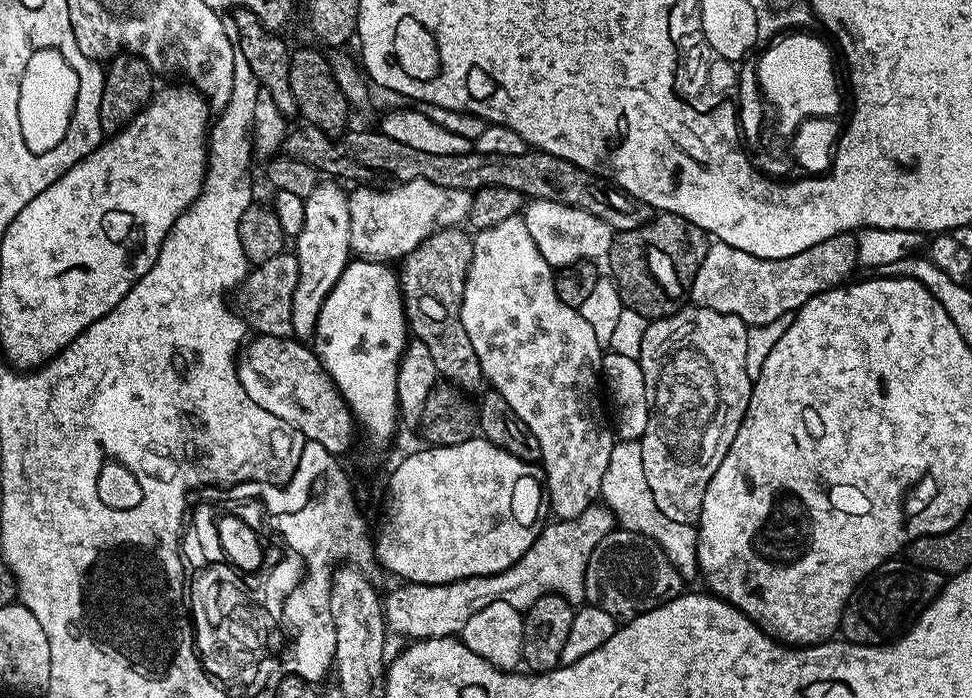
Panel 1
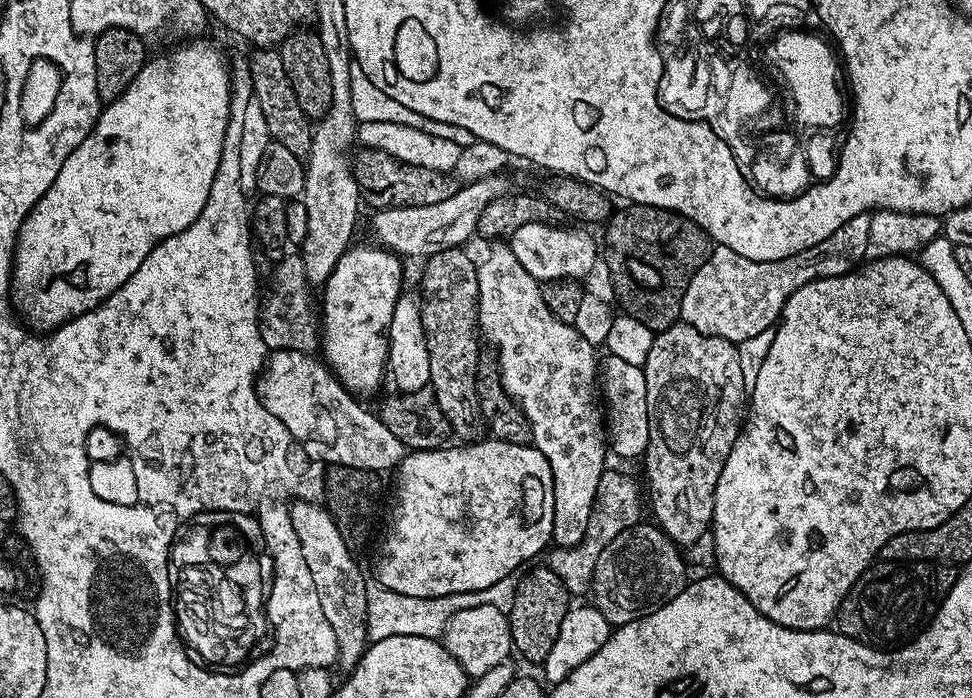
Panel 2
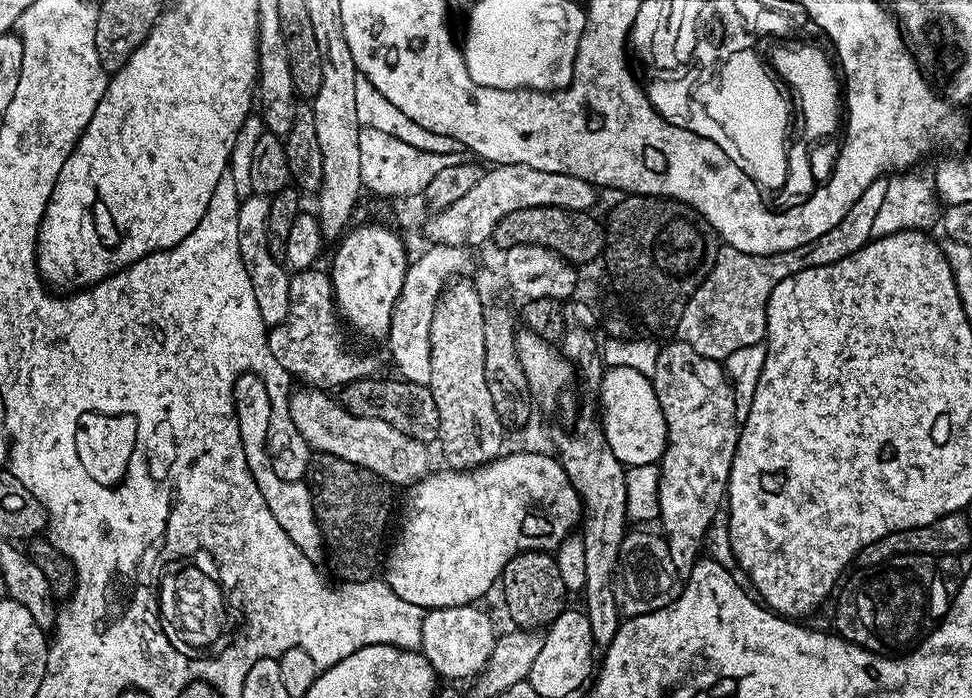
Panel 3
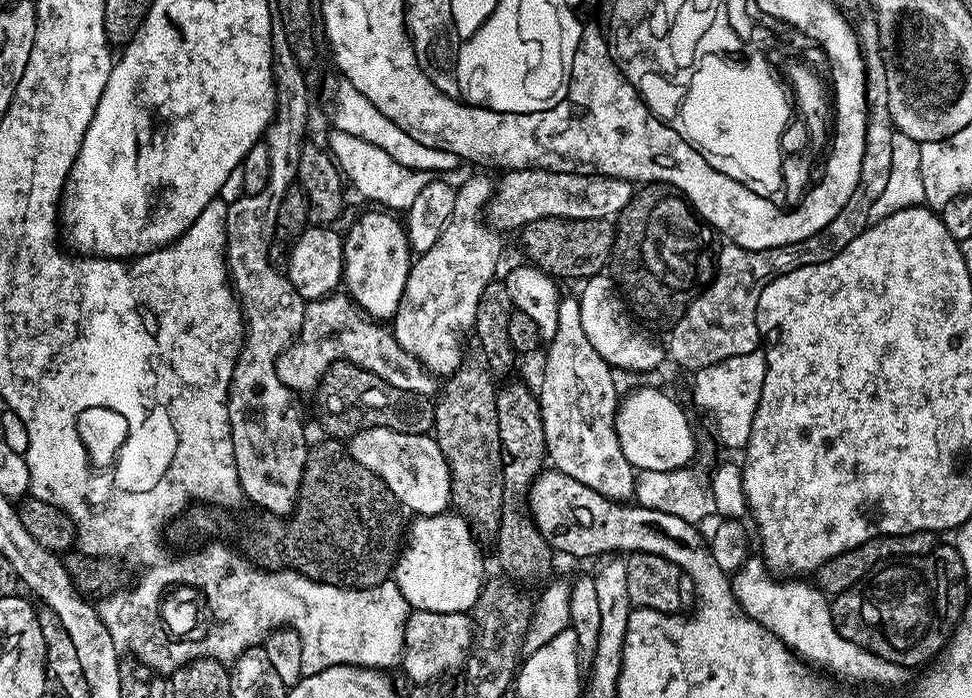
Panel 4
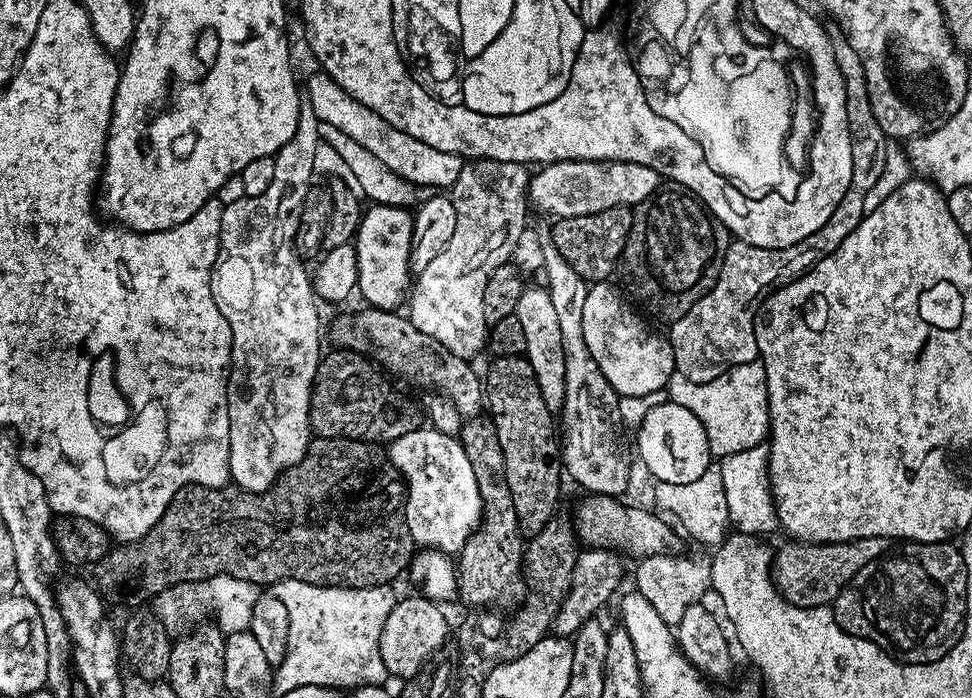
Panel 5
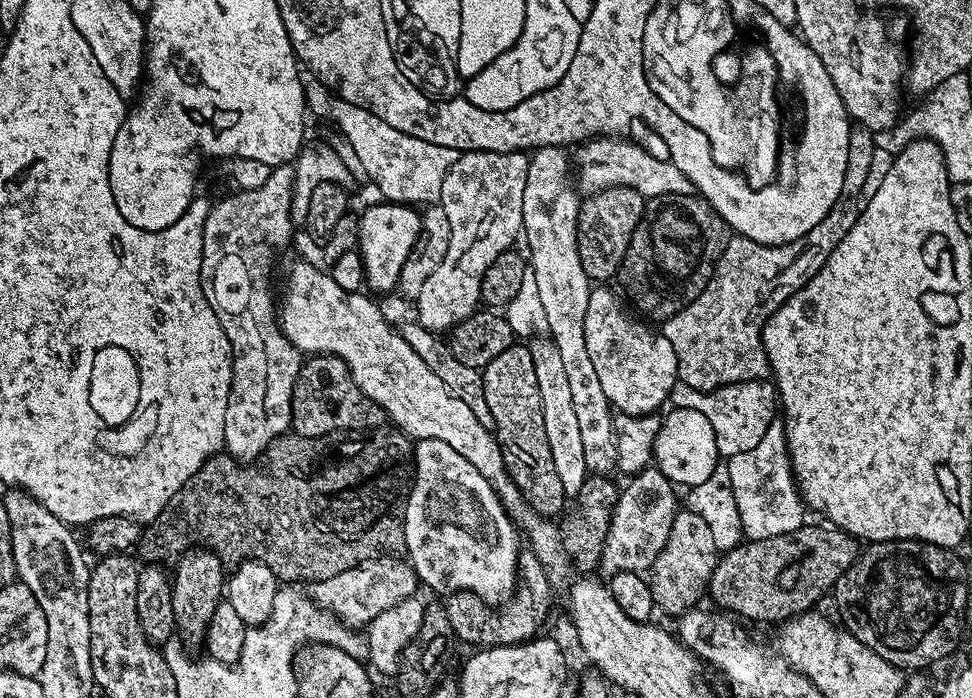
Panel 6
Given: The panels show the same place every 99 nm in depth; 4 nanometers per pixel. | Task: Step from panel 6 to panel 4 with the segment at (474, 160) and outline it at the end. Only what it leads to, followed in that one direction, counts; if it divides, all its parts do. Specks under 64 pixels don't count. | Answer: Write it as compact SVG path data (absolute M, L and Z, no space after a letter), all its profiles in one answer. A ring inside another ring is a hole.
M472 176L464 185L456 188L454 214L442 230L438 242L430 250L419 253L408 269L406 286L402 290L402 302L398 302L396 315L390 321L392 332L404 350L414 354L431 370L437 378L447 378L456 372L464 363L464 332L456 328L464 320L464 304L475 306L482 298L482 290L497 275L496 267L500 264L500 251L504 244L500 241L501 233L486 222L486 209L496 194L497 181L488 176Z

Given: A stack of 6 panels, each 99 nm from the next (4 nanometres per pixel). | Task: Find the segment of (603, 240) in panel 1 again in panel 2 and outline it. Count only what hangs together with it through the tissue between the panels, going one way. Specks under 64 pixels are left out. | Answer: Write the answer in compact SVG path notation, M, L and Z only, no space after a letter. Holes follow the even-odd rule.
M528 222L526 226L521 226L518 230L514 230L514 234L510 238L510 247L514 258L518 258L518 262L522 262L522 270L526 270L526 274L530 274L535 280L547 282L549 280L578 280L583 281L584 276L588 276L592 272L592 267L598 264L598 244L592 241L592 236L580 226L572 226L576 228L556 228L555 223L543 224L542 222Z

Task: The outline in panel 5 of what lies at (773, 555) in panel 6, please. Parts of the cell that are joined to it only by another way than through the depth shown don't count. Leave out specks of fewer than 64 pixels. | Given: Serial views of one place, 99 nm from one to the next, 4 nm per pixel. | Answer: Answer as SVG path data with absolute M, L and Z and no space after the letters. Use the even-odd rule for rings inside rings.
M867 536L842 543L806 543L788 540L774 552L776 591L789 604L803 608L835 603L838 594L852 580L854 574L874 560L891 551L889 536Z

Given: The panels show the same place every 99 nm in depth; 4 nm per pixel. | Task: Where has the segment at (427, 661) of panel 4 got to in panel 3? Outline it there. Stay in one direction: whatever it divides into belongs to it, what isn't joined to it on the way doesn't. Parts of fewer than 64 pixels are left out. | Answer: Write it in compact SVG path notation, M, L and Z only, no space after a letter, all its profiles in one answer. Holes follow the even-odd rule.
M473 603L425 611L419 651L424 653L437 677L444 679L445 676L448 682L467 681L486 666L496 645L498 629L492 625L491 618L478 607L480 606Z

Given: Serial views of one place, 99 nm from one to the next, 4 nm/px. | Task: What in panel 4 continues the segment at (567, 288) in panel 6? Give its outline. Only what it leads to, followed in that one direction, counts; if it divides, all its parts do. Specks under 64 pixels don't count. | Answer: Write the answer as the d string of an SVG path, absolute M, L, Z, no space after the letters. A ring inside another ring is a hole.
M565 295L558 306L558 330L554 330L554 338L547 341L548 357L544 360L544 381L538 387L540 417L544 423L547 459L555 471L570 474L570 478L582 482L582 486L590 486L590 490L598 490L611 500L628 502L637 495L636 478L632 463L622 454L622 446L616 433L616 409L618 397L615 394L612 368L590 346L590 338L586 338L586 330L582 330L582 310L579 299L575 295Z

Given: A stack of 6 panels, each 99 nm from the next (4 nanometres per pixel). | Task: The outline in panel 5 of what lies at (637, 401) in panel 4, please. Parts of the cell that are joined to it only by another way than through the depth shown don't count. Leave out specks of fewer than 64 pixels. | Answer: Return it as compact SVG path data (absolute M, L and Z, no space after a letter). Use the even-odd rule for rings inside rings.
M671 402L653 403L652 409L646 414L639 427L635 429L636 448L640 451L640 460L648 467L653 481L662 483L686 483L700 478L702 472L714 457L706 430L686 406L678 406Z

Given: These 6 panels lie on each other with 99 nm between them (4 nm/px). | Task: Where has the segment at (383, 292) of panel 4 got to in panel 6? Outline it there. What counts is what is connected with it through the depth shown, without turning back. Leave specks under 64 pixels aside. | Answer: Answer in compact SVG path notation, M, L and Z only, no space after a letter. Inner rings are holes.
M395 202L372 204L359 213L360 242L358 251L364 260L364 278L373 293L388 292L397 287L402 265L410 258L410 250L420 233L421 213L415 207Z

